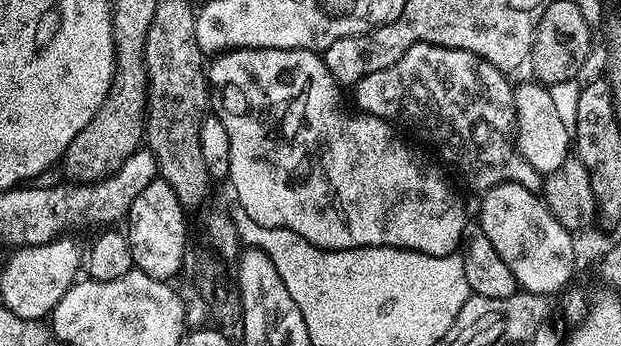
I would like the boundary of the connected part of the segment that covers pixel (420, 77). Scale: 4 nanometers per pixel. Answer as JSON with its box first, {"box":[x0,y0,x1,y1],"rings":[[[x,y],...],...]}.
{"box":[354,41,542,195],"rings":[[[419,41],[414,47],[410,47],[410,51],[406,51],[406,55],[402,55],[402,59],[398,59],[398,63],[394,63],[394,67],[366,75],[354,86],[354,93],[361,114],[383,121],[391,119],[397,126],[400,124],[402,128],[409,129],[414,136],[437,145],[444,156],[443,164],[453,165],[457,175],[476,195],[483,195],[506,183],[518,183],[530,192],[539,194],[542,189],[542,174],[534,171],[530,163],[526,163],[516,147],[514,85],[504,77],[507,77],[505,70],[490,64],[477,53],[465,49],[447,49],[441,45],[427,45]]]}

